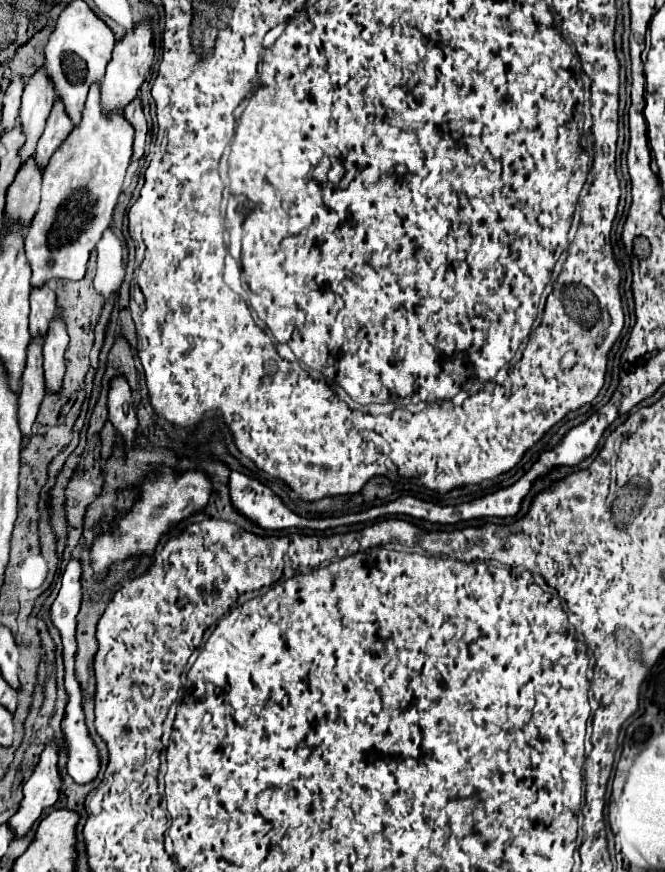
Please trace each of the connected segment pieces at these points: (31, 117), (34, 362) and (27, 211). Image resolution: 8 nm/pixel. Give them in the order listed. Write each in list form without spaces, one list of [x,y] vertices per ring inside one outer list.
[[[41,69],[29,79],[21,97],[19,123],[25,137],[25,143],[19,149],[21,163],[25,163],[35,153],[35,145],[45,129],[45,121],[51,113],[53,103],[55,103],[53,85],[49,85],[49,77],[45,77],[45,69]]]
[[[33,341],[27,349],[27,367],[21,377],[21,393],[19,393],[19,421],[23,441],[29,439],[33,421],[39,413],[39,405],[45,397],[45,381],[43,381],[43,365],[41,365],[41,347],[43,341]]]
[[[31,157],[17,173],[13,185],[7,191],[5,203],[5,225],[9,221],[21,221],[21,225],[29,225],[33,221],[33,213],[37,213],[41,191],[41,171],[35,165],[35,157]]]

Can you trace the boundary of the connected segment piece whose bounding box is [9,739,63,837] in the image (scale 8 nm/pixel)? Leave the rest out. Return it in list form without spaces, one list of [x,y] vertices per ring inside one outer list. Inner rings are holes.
[[[51,739],[43,749],[41,761],[35,767],[31,779],[23,787],[25,797],[21,801],[21,809],[9,819],[15,837],[23,837],[33,827],[33,823],[41,817],[43,809],[55,805],[59,797],[59,789],[63,785],[63,779],[57,769],[57,761],[59,761],[59,741]]]

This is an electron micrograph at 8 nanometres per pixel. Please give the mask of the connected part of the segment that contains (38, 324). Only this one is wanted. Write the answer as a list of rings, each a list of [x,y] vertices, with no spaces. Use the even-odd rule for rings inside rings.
[[[43,285],[31,291],[31,315],[29,315],[29,333],[31,339],[45,337],[49,321],[55,315],[55,291],[51,285]]]

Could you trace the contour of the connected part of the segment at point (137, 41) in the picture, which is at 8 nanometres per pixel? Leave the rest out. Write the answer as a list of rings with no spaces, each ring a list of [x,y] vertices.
[[[149,19],[135,27],[131,33],[127,33],[113,49],[113,57],[107,65],[105,79],[101,83],[101,111],[105,115],[111,115],[119,109],[125,109],[139,93],[139,87],[143,85],[145,79],[151,75],[151,65],[153,65],[153,43],[151,43],[151,25]]]

